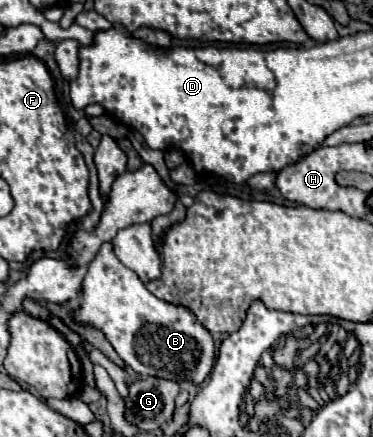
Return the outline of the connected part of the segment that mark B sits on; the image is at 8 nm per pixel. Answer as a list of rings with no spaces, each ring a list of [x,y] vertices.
[[[106,241],[92,259],[82,289],[84,297],[82,307],[76,311],[76,319],[102,329],[122,361],[140,377],[202,385],[210,375],[216,359],[212,333],[186,305],[174,305],[154,297],[142,279],[120,263],[110,241]]]

